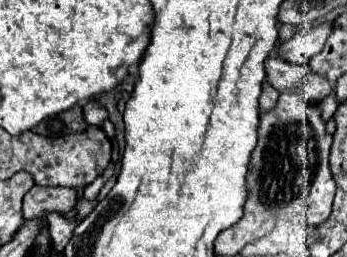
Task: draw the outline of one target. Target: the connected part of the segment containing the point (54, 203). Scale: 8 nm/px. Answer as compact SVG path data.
M34 185L23 198L24 219L42 219L48 213L68 213L76 203L78 193L64 187L42 187Z

